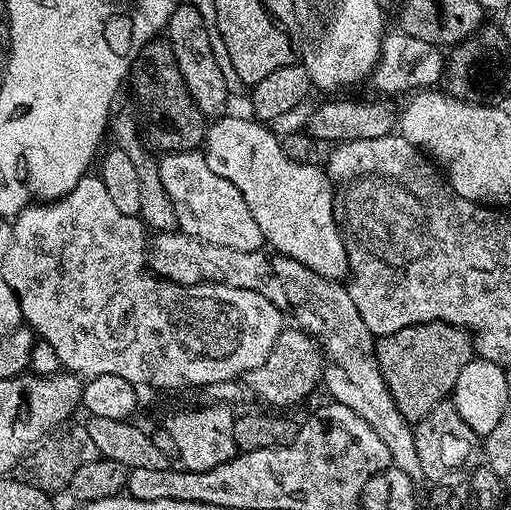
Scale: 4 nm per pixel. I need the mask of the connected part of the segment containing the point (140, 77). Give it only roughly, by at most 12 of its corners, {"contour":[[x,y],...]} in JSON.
{"contour":[[167,37],[132,65],[142,134],[161,155],[203,143],[205,116]]}

